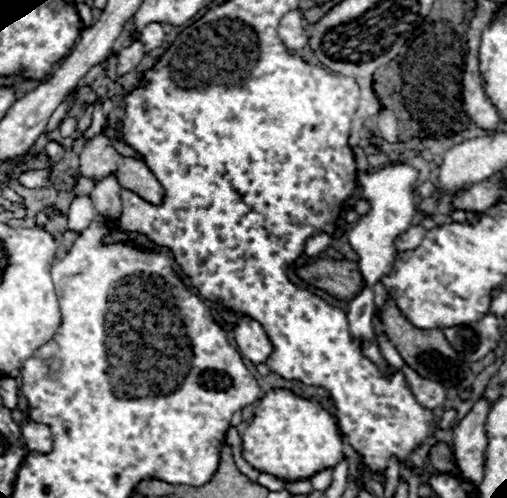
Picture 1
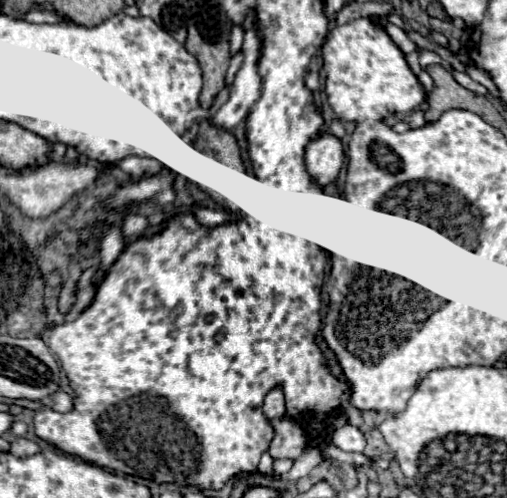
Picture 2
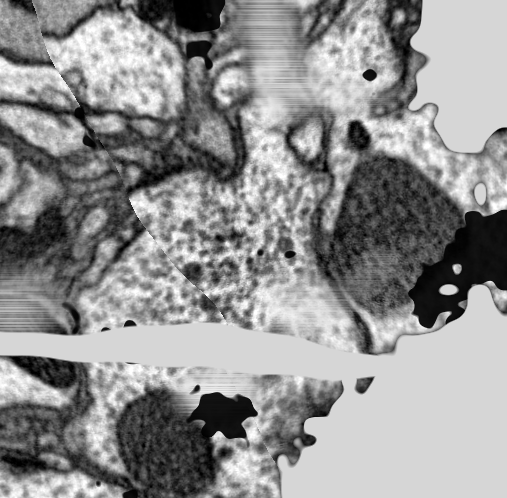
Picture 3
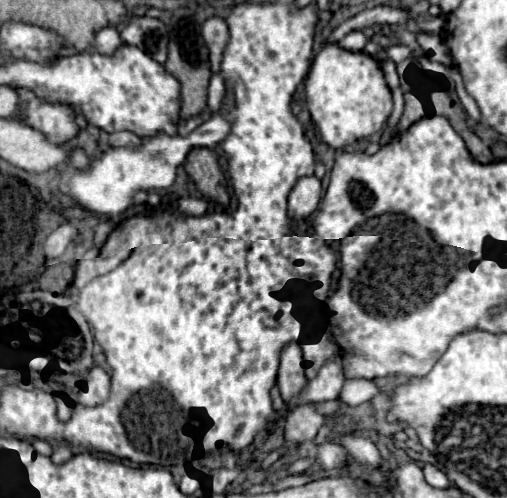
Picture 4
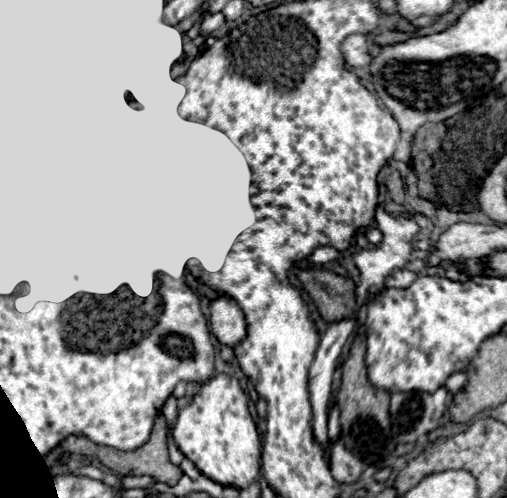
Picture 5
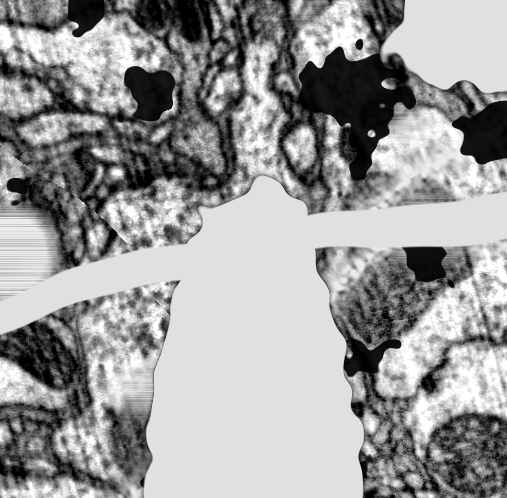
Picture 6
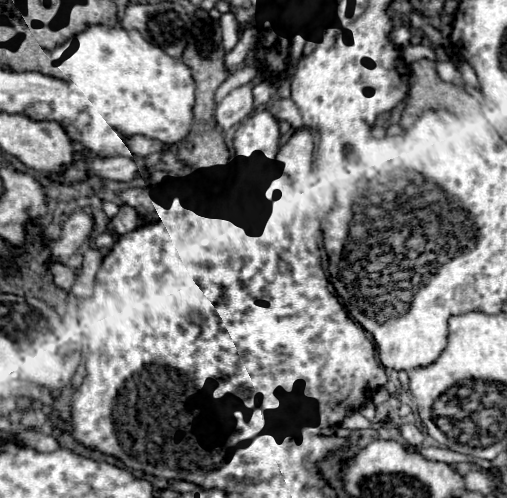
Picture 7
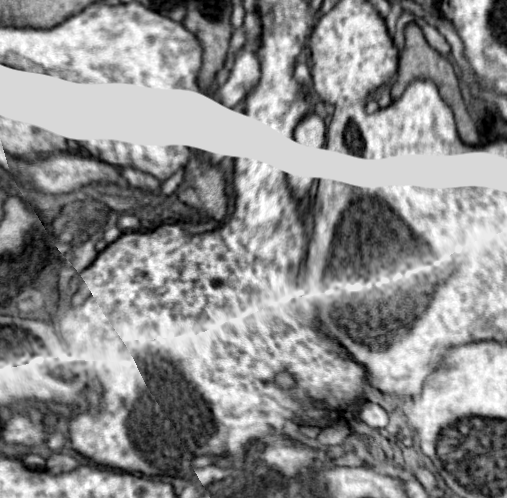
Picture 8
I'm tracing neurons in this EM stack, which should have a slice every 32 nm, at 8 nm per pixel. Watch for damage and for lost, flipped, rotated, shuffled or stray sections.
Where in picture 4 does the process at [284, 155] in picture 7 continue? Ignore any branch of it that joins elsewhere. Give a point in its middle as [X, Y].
[306, 195]

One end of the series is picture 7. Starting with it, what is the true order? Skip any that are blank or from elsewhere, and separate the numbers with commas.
7, 3, 6, 8, 2, 5, 1, 4

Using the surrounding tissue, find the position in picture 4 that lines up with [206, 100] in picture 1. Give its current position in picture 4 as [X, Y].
[194, 395]

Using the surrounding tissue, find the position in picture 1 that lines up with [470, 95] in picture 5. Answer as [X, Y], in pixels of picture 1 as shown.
[405, 31]

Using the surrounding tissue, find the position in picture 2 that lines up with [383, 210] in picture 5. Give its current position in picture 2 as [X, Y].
[106, 262]

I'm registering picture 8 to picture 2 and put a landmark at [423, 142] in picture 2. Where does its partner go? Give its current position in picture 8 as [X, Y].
[384, 125]

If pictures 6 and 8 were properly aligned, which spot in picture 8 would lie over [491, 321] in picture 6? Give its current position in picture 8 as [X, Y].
[495, 325]

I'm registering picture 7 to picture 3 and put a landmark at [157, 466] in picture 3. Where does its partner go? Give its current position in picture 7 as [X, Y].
[155, 443]

